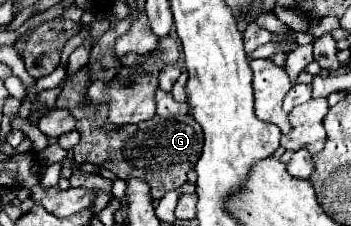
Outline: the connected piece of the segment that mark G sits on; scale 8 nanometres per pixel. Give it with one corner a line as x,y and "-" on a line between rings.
86,66
80,68
74,76
64,80
62,92
56,100
56,108
66,108
76,118
76,130
80,134
80,142
74,146
74,160
78,164
90,162
98,168
112,170
118,178
130,180
138,178
150,184
150,196
154,200
162,198
166,192
180,188
186,184
186,174
194,168
196,160
202,152
202,128
190,116
154,116
140,124
128,124
124,128
110,128
103,121
103,115
108,114
108,106
94,106
82,110
82,96
90,84

